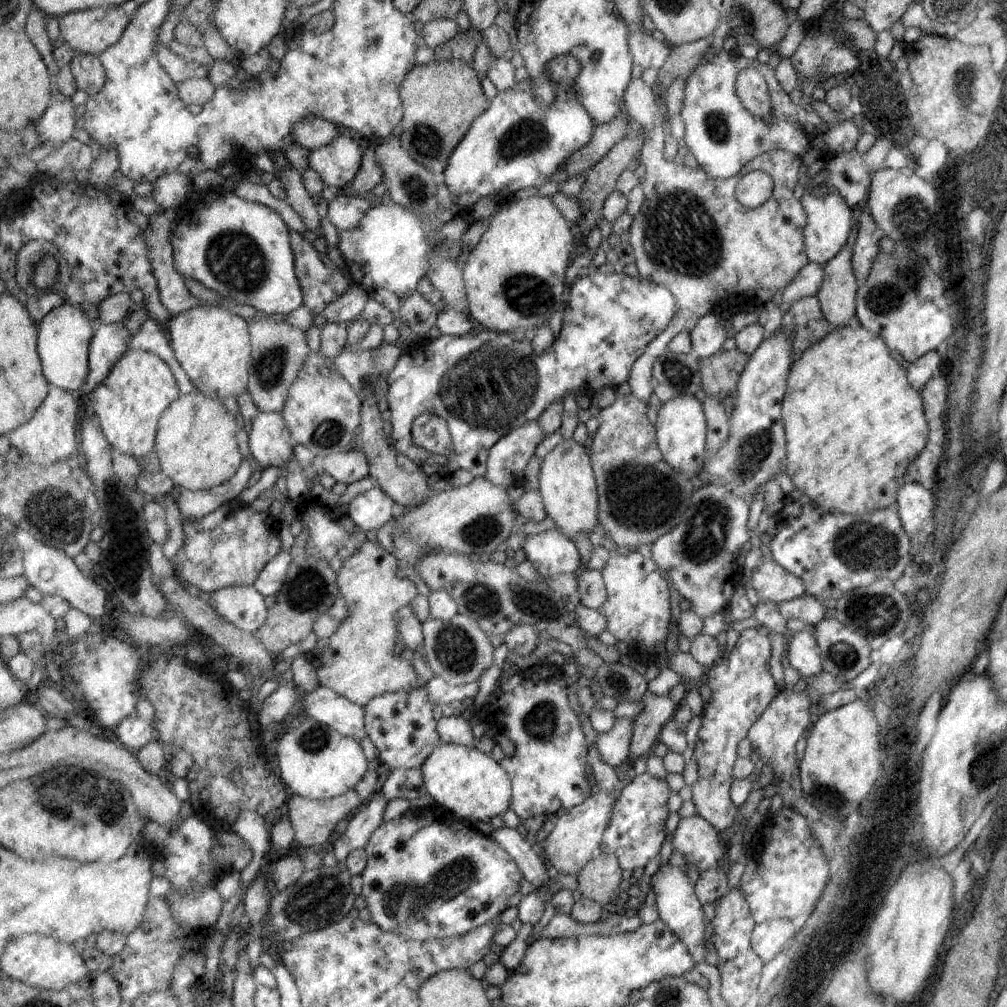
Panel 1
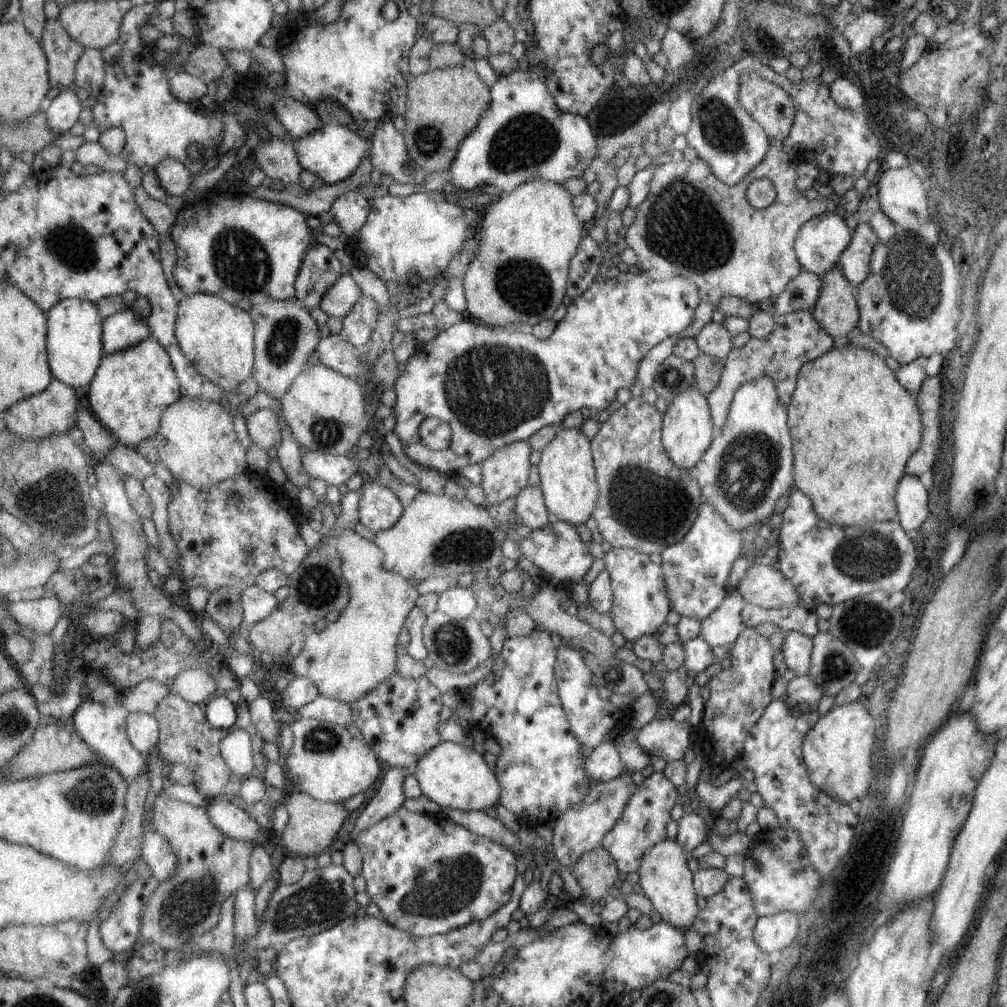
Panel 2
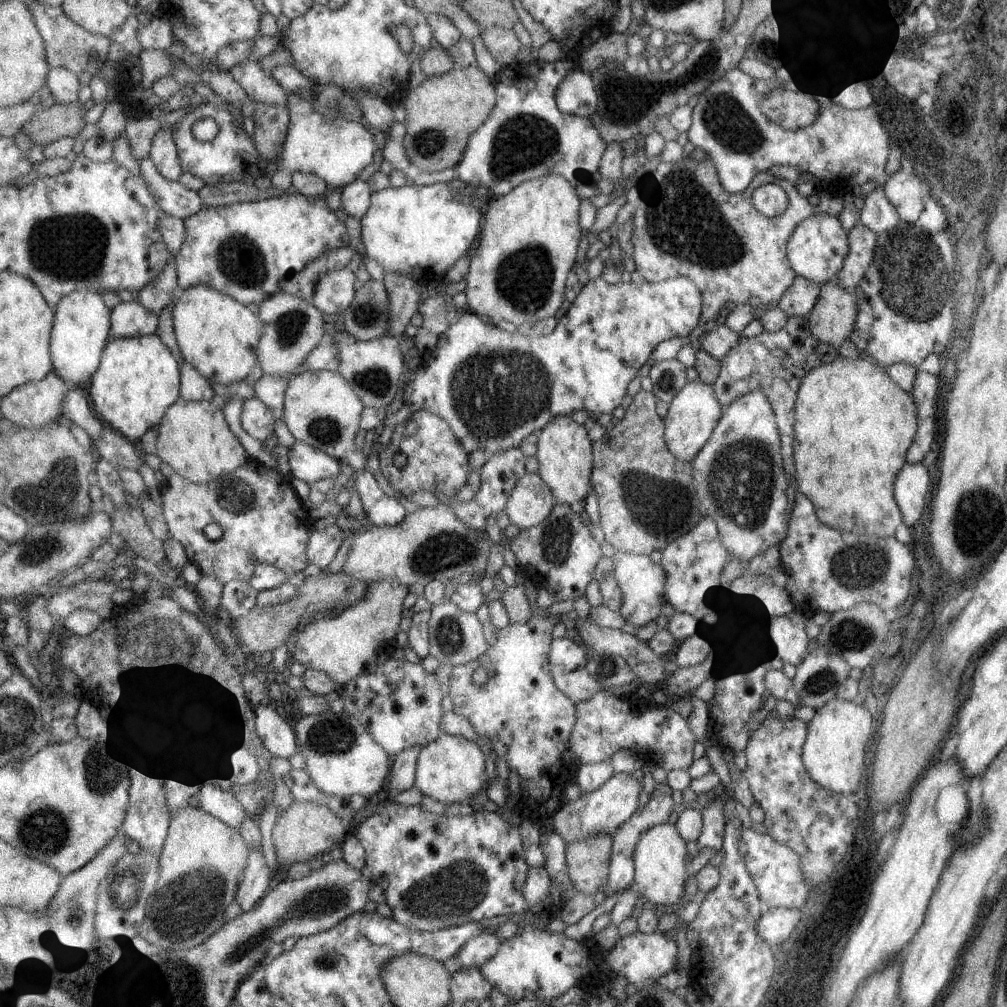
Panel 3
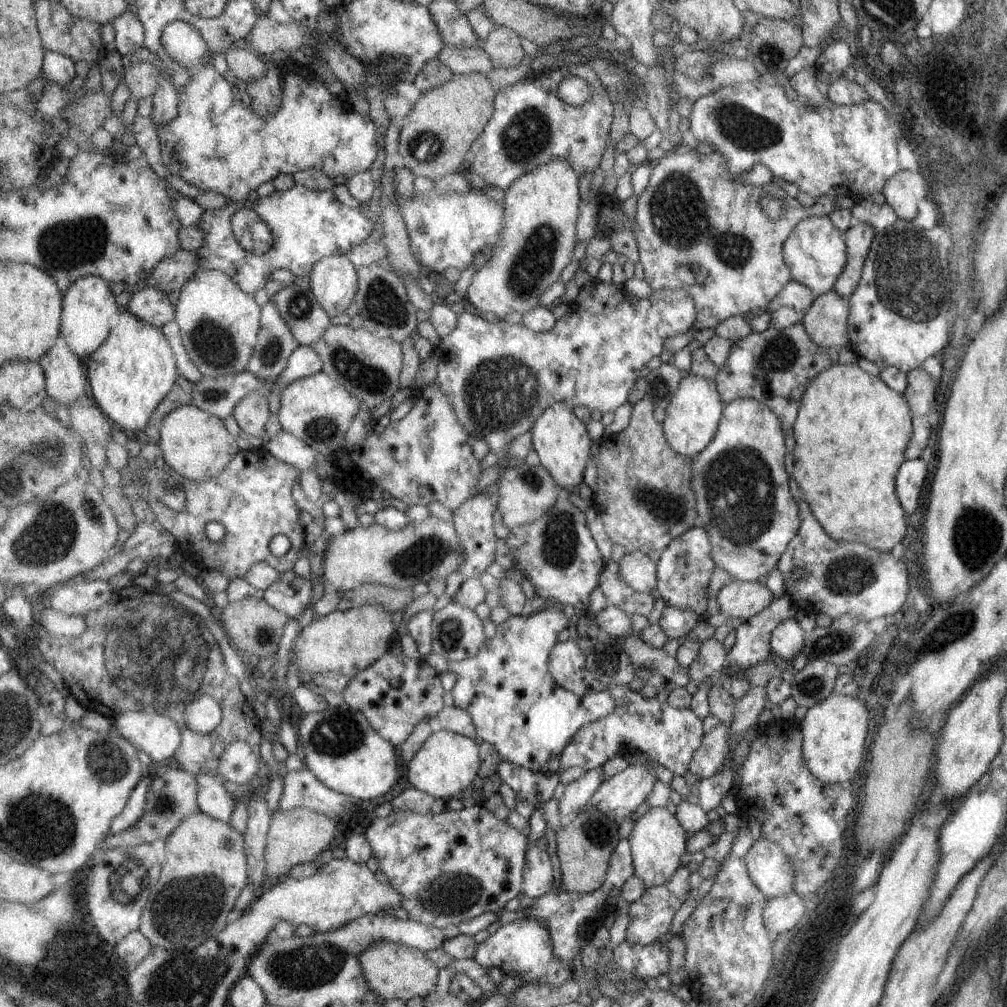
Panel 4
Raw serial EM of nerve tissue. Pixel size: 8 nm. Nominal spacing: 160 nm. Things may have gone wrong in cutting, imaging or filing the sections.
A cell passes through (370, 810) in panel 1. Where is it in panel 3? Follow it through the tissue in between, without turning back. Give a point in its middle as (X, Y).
(403, 778)

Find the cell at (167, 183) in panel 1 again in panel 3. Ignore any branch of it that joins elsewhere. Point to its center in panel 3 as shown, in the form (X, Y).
(165, 155)

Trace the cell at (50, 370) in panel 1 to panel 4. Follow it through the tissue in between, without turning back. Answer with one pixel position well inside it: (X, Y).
(90, 309)

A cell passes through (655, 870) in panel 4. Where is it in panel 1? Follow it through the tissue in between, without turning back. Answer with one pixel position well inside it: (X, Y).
(676, 904)

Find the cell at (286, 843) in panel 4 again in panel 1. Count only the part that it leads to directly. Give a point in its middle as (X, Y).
(314, 820)

